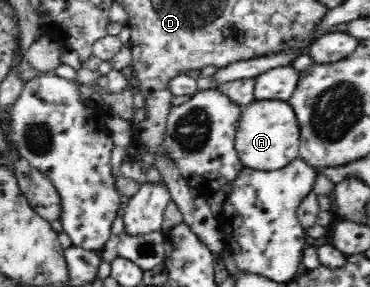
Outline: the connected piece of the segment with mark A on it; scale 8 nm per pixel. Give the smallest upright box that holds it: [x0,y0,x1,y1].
[234,101,299,172]

